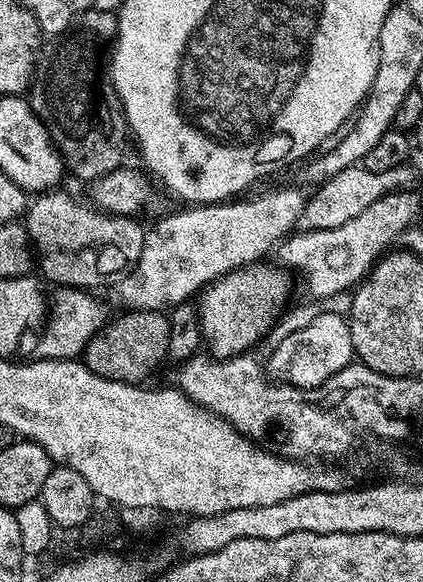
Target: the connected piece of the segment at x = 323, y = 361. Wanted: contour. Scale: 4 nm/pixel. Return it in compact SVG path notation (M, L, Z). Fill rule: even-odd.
M319 311L318 317L308 322L308 326L295 332L287 331L285 335L275 346L274 353L270 356L270 364L268 360L268 372L271 377L277 378L281 383L290 384L293 388L320 386L328 382L332 374L355 363L350 321L341 312Z

